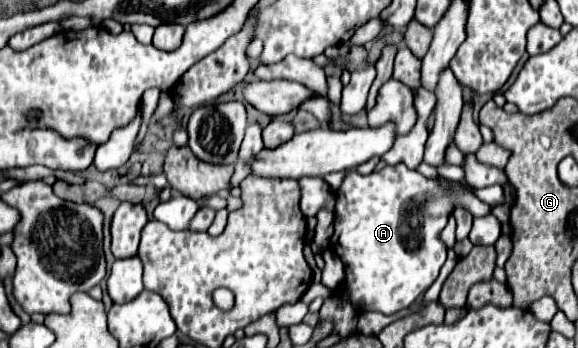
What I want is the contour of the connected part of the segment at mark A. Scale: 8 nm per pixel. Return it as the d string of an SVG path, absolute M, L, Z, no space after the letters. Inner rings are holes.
M402 163L394 167L388 165L382 171L370 175L346 171L346 177L338 189L340 195L336 195L336 205L334 205L336 233L330 243L330 249L342 259L346 269L346 281L336 293L348 297L360 311L378 311L384 315L392 315L402 309L408 309L420 295L424 295L424 291L436 281L447 258L448 247L440 239L440 233L446 227L450 209L464 205L474 217L486 215L490 211L490 205L482 203L478 197L466 191L466 185L458 185L458 183L454 185L460 187L462 191L450 195L436 181L424 177L418 171L408 169Z

